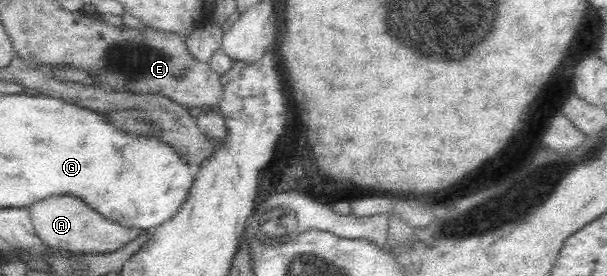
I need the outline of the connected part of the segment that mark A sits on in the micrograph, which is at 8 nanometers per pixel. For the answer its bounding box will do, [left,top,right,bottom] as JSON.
[27,195,146,254]

